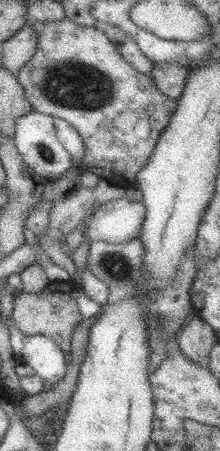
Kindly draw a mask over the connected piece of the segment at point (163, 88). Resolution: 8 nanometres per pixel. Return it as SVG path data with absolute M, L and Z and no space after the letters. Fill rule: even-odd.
M155 63L151 69L151 80L155 82L157 90L161 94L165 94L168 99L179 98L183 85L185 85L185 77L187 77L188 66L173 63Z

